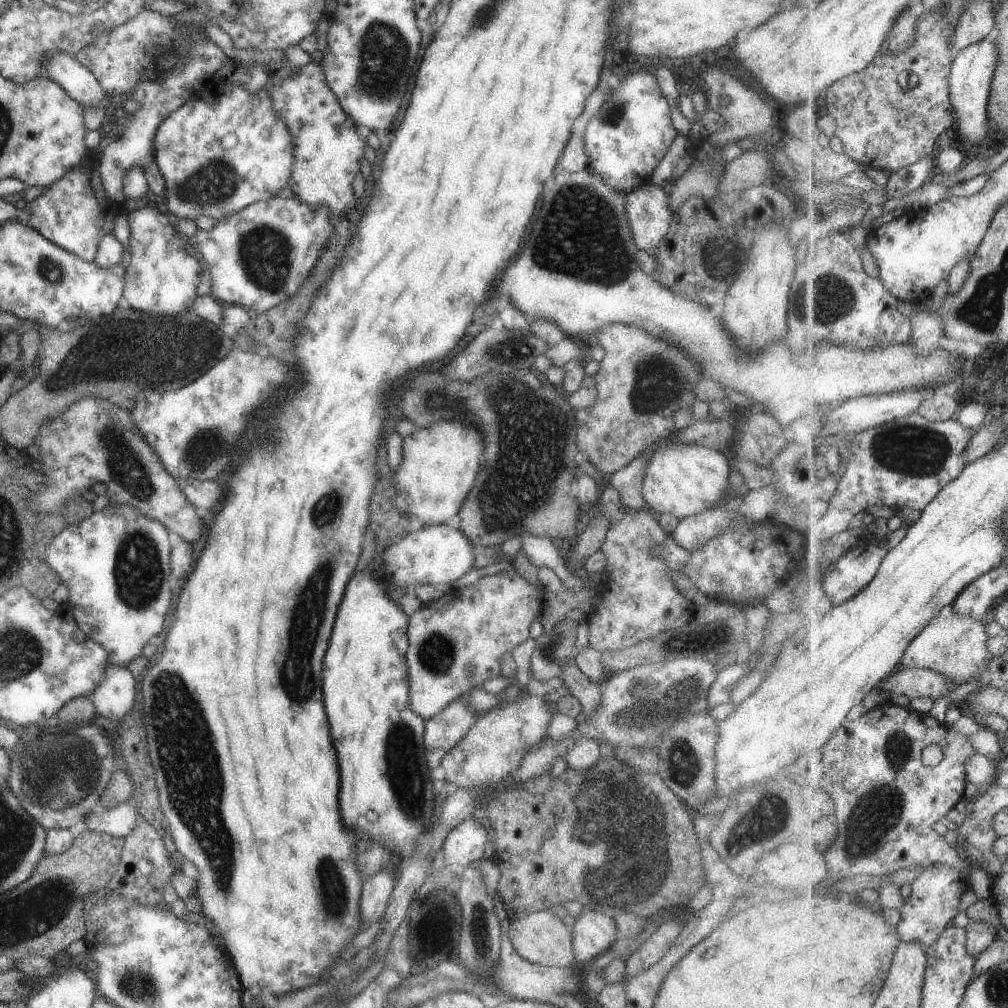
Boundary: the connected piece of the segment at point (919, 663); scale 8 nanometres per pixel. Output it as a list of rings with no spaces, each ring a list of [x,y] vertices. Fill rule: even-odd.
[[[952,606],[943,608],[929,624],[915,636],[907,653],[903,656],[902,668],[927,668],[951,678],[951,682],[967,682],[979,676],[987,664],[991,664],[993,654],[989,652],[989,634],[985,630],[985,623],[955,614]]]

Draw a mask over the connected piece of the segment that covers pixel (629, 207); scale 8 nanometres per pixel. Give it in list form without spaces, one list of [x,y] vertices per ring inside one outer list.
[[[648,184],[631,193],[623,193],[623,212],[634,248],[638,250],[652,253],[667,233],[672,213],[664,201],[664,192]]]

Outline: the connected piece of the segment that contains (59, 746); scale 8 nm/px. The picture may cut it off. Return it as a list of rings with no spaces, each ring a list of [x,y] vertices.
[[[48,722],[25,726],[15,748],[6,754],[9,774],[5,784],[37,825],[45,830],[68,829],[98,803],[117,759],[105,732],[94,724],[49,726]]]

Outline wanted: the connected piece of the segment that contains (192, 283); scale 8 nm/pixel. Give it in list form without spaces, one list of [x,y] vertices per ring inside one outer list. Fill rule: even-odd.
[[[140,204],[134,211],[128,212],[127,228],[129,228],[129,259],[127,266],[125,266],[124,286],[118,307],[158,316],[174,316],[188,310],[193,300],[198,297],[196,287],[199,287],[205,268],[197,257],[186,254],[184,238],[177,233],[169,217],[165,213],[161,213],[160,210]]]

